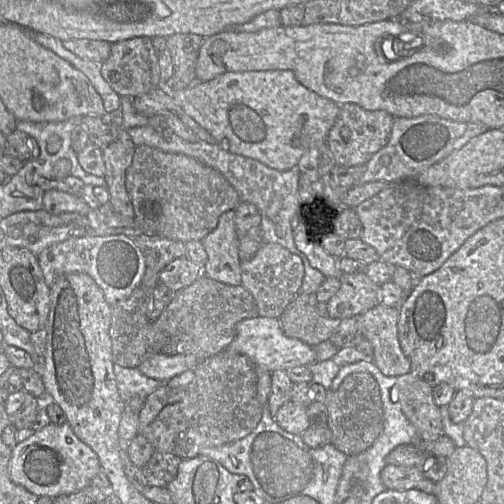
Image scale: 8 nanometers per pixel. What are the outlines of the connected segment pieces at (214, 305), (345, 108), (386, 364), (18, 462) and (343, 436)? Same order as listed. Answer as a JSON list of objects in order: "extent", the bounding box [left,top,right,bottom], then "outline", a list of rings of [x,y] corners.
[{"extent":[110,234,257,368],"outline":[[[141,234],[133,238],[145,258],[145,273],[138,287],[124,300],[111,306],[110,337],[112,341],[112,359],[114,364],[125,368],[137,368],[144,360],[158,354],[168,356],[195,355],[208,358],[224,351],[236,334],[236,325],[244,320],[257,317],[257,304],[251,293],[242,285],[232,286],[201,275],[191,285],[179,289],[169,305],[163,310],[156,321],[148,318],[149,303],[153,291],[159,284],[159,276],[166,265],[173,260],[186,256],[185,243],[170,240],[157,235]]]},{"extent":[326,104,394,167],"outline":[[[357,104],[340,105],[339,115],[326,138],[335,164],[342,167],[366,165],[389,141],[394,117],[384,110],[369,111]]]},{"extent":[356,304,411,376],"outline":[[[379,304],[356,316],[358,335],[363,336],[372,346],[372,361],[385,376],[400,376],[411,372],[411,362],[405,356],[398,339],[399,307]]]},{"extent":[9,422,100,498],"outline":[[[51,422],[28,439],[18,442],[9,461],[11,480],[38,497],[55,498],[78,492],[90,485],[100,471],[97,454],[75,435],[68,422]]]},{"extent":[326,372,383,456],"outline":[[[367,372],[349,374],[339,388],[328,392],[326,399],[327,423],[332,433],[332,444],[347,456],[369,449],[382,432],[383,406],[379,386]]]}]

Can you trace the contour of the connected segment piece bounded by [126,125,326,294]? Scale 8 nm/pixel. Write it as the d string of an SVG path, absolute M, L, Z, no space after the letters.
M149 125L128 128L126 132L135 146L145 145L167 153L184 154L220 172L237 191L240 202L252 203L258 208L261 215L260 229L263 242L280 244L302 259L304 278L298 293L311 294L317 291L326 277L310 265L306 255L298 250L294 242L293 230L301 217L301 203L298 193L301 171L297 166L287 171L279 171L255 159L226 151L218 144L212 145L204 141L192 143L175 134L165 137Z

